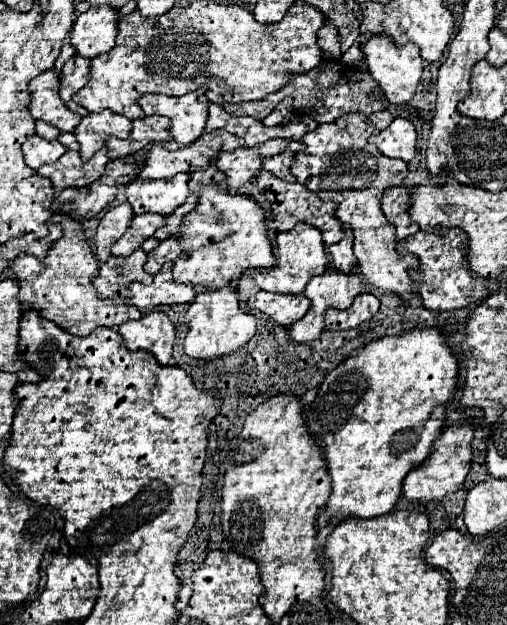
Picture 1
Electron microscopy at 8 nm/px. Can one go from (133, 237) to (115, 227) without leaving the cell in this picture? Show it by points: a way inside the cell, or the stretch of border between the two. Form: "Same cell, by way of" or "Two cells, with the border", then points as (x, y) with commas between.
Two cells, with the border (112, 254), (111, 247), (113, 243), (125, 234), (134, 214)

